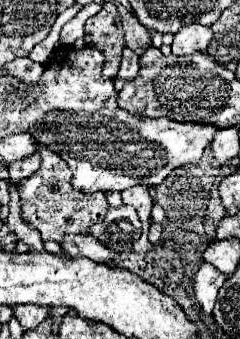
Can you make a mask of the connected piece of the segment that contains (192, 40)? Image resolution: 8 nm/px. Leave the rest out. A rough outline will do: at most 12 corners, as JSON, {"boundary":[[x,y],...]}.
{"boundary":[[182,26],[174,34],[172,54],[206,52],[212,28]]}

